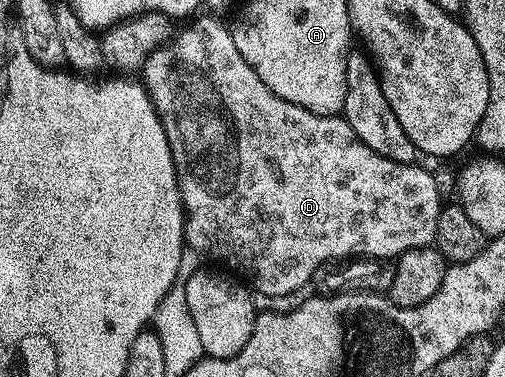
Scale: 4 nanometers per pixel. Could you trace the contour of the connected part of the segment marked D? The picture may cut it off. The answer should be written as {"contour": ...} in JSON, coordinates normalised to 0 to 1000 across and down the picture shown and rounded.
{"contour":[[[398,48],[392,58],[380,58],[372,61],[374,80],[313,125],[283,178],[287,241],[295,247],[303,284],[331,350],[350,459],[350,496],[358,512],[358,554],[366,562],[366,637],[376,666],[392,663],[422,692],[416,698],[436,700],[463,729],[483,732],[511,782],[517,777],[533,790],[556,790],[562,780],[584,777],[594,759],[610,761],[618,751],[622,721],[650,698],[691,690],[701,679],[778,690],[808,663],[859,650],[877,528],[865,507],[863,477],[832,435],[790,432],[739,401],[705,358],[681,308],[632,308],[624,297],[608,297],[608,286],[592,286],[545,255],[545,244],[537,244],[537,233],[529,233],[529,223],[513,212],[497,170],[489,170],[489,159],[473,149],[473,127],[465,127],[465,106],[450,69],[422,48]]]}

